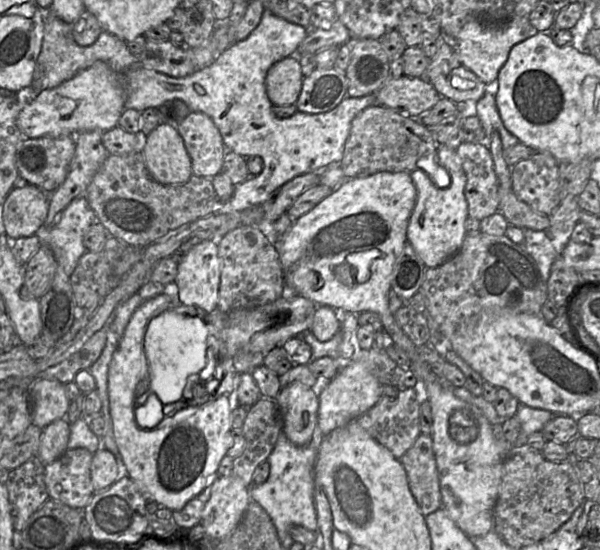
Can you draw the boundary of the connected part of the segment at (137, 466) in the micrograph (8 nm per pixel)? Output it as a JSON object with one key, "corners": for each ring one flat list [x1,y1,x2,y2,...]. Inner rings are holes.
{"corners":[[166,293,142,303,132,314,120,342,113,353,108,369,108,398,113,435,118,451,127,470,127,475,145,497,151,497,160,506,171,511,181,510,188,501,201,493,217,476,221,460,227,455,231,445,231,413,236,392,223,395,202,405,189,405,173,414,165,415,151,429,140,427,136,422,136,391,139,385,149,381,148,363,144,352,144,335,149,321,174,306]]}

